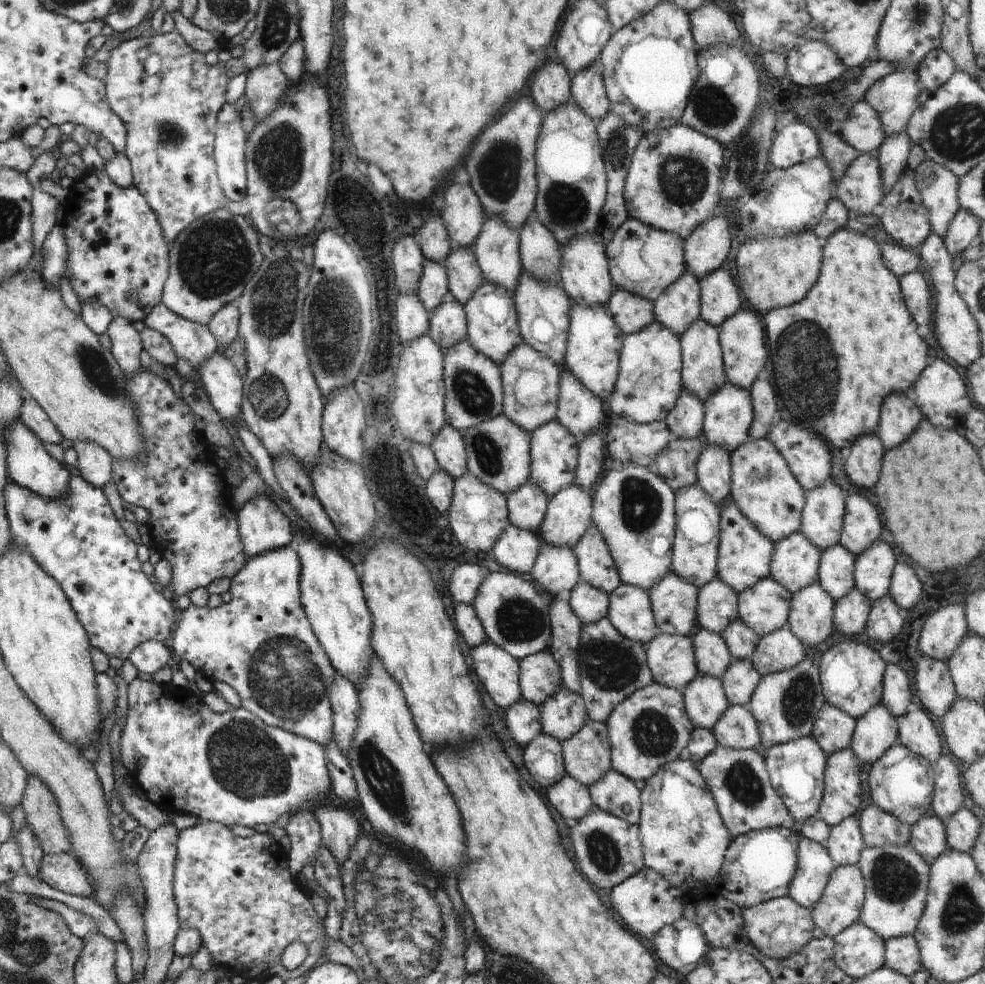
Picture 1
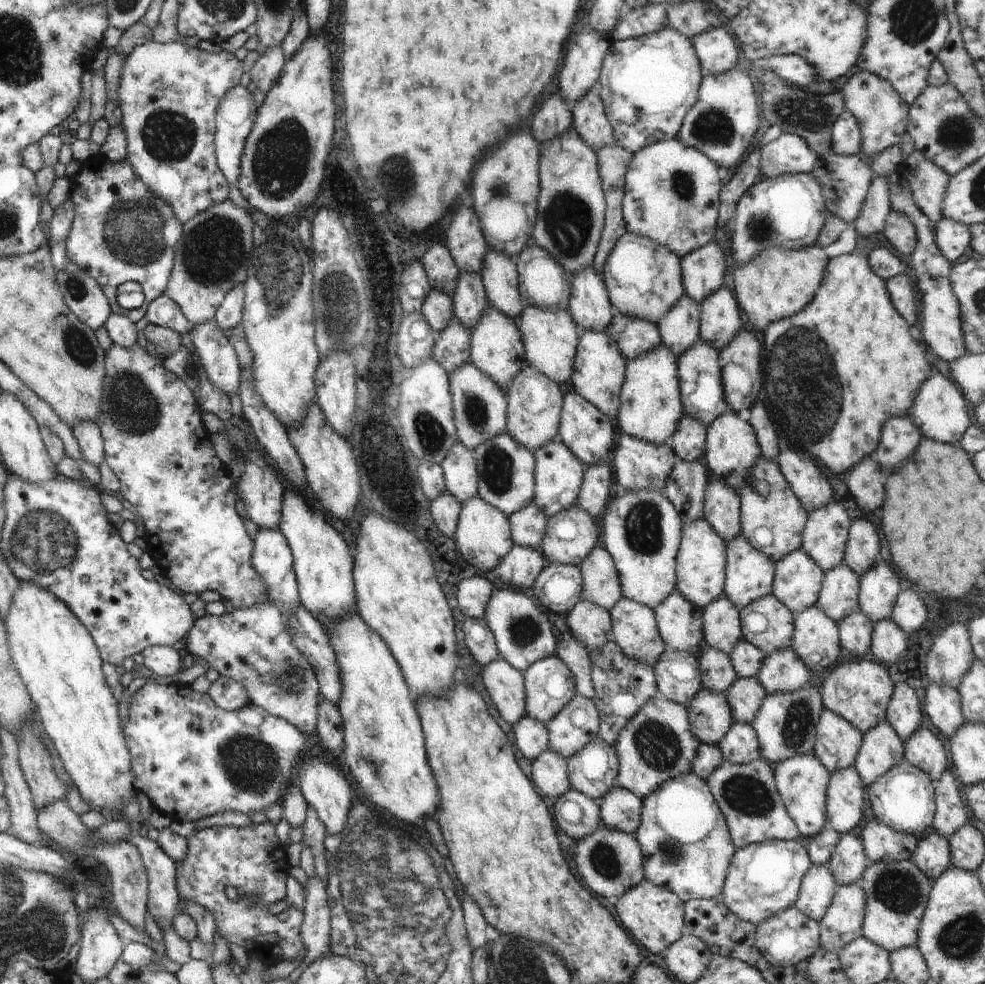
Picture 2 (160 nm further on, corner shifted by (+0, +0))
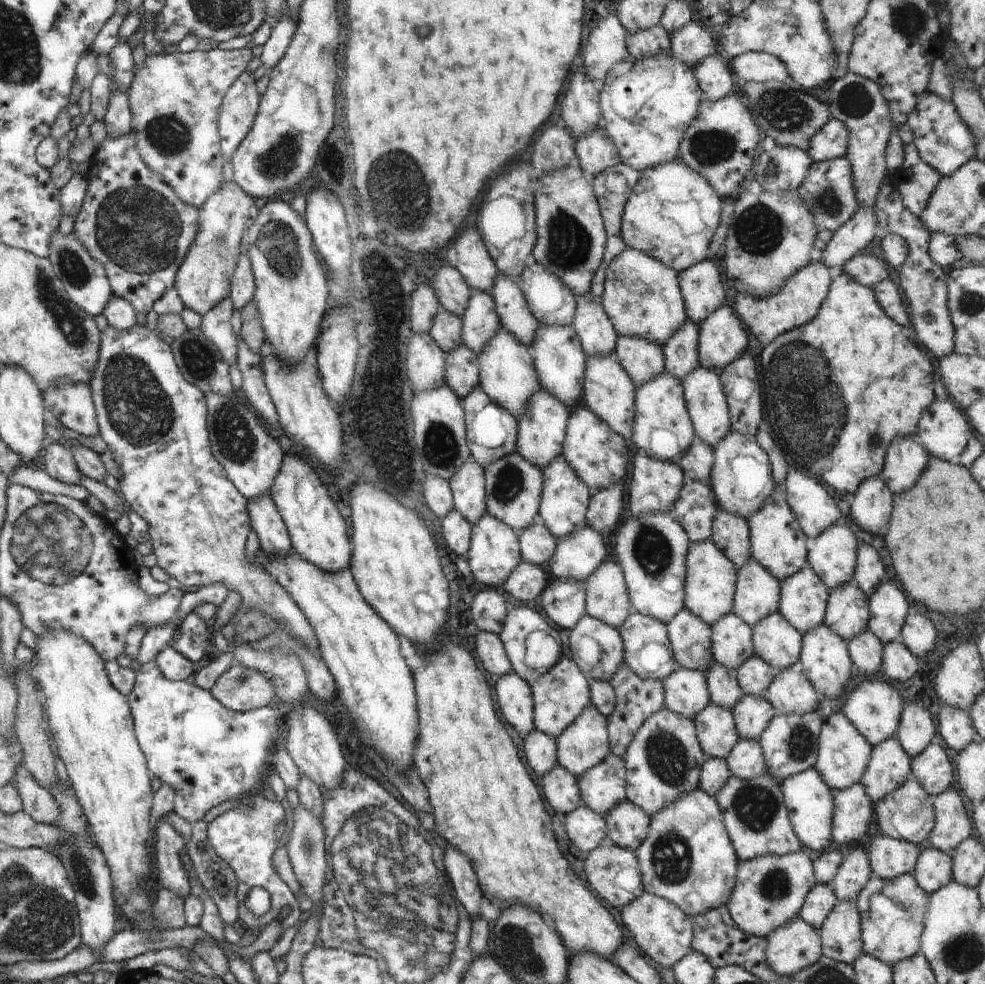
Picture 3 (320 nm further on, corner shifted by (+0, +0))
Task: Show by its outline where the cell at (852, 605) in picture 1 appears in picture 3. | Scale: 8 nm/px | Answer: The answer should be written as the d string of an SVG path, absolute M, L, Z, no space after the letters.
M867 628L846 642L851 662L866 677L875 674L881 666L882 644Z

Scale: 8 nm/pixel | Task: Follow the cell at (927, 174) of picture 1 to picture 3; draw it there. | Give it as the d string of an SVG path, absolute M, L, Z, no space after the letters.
M911 143L903 145L902 161L897 171L897 192L902 205L918 218L941 176L919 158Z

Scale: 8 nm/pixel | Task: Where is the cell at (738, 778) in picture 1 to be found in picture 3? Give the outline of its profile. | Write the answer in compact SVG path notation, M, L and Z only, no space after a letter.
M767 772L746 781L729 777L714 799L739 862L761 855L780 857L799 851L801 844L791 830L780 785Z

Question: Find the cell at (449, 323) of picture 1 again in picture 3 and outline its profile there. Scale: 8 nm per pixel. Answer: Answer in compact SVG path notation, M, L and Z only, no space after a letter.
M461 344L444 355L444 383L461 400L478 385L478 362L476 354Z

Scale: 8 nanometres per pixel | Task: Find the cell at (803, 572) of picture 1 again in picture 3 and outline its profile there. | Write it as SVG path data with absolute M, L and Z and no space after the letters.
M807 564L779 583L778 613L805 634L823 624L828 592Z

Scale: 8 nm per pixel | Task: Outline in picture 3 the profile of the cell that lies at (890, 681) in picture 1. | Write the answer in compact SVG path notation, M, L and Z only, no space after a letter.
M903 702L897 730L894 737L901 748L910 756L916 757L937 735L929 711L922 706Z

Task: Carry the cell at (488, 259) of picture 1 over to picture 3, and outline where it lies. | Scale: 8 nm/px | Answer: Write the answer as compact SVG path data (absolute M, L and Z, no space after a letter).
M498 272L489 295L493 299L500 326L529 349L539 323L533 318L516 283Z

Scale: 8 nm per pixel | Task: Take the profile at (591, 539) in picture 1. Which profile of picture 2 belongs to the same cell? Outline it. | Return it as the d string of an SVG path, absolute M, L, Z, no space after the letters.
M595 545L578 566L580 570L580 598L609 612L622 597L618 574L609 553Z

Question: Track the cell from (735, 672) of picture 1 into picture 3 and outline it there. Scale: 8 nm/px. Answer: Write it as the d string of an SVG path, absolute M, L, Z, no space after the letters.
M743 695L730 710L739 739L756 740L775 715L773 707L761 697Z

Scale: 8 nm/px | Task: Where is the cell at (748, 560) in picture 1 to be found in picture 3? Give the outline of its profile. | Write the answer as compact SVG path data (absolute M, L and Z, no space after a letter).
M749 559L736 570L730 612L750 628L766 615L777 613L779 583L756 560Z

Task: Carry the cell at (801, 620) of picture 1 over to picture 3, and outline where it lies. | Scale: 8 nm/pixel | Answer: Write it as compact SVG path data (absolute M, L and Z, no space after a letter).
M824 624L815 627L812 631L802 634L799 664L802 666L801 674L822 698L837 698L849 682L851 676L851 659L847 652L846 642L841 640Z

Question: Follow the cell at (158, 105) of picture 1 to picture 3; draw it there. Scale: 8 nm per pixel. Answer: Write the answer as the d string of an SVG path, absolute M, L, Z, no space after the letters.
M216 47L207 51L173 54L163 52L161 55L146 56L127 90L132 131L139 158L152 173L157 173L173 189L181 202L197 210L208 196L220 188L221 181L224 180L221 175L222 154L218 147L218 112L225 91L245 71L251 58L250 50L246 47L230 51L222 51Z

